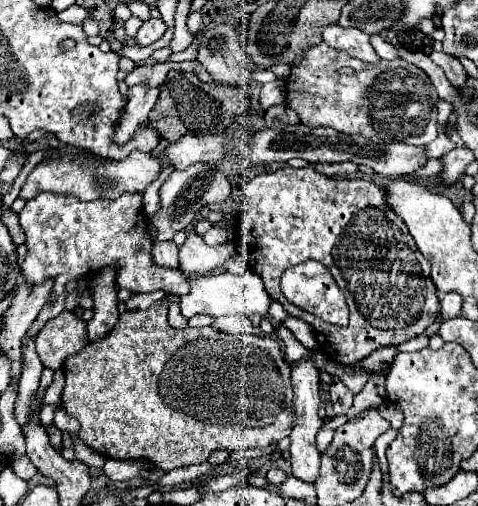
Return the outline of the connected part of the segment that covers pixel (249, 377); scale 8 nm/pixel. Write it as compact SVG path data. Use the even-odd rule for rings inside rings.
M163 298L163 300L157 300L155 304L151 304L147 310L123 312L119 316L119 322L107 336L103 336L97 342L89 342L81 352L77 352L65 360L65 364L63 364L65 390L61 396L61 406L67 410L67 414L71 414L73 418L79 420L79 424L81 424L79 438L89 448L93 448L95 452L99 452L111 460L149 460L157 468L169 472L169 470L189 466L189 464L203 464L203 462L207 462L209 454L217 448L225 448L229 452L245 450L245 448L265 448L265 446L275 444L275 442L283 440L285 436L289 436L291 426L295 422L293 408L291 408L291 378L289 378L291 368L287 370L279 342L269 336L263 336L263 338L237 336L237 334L225 334L225 332L219 332L213 328L189 328L187 326L183 330L175 330L167 322L167 310L169 310L169 304Z

